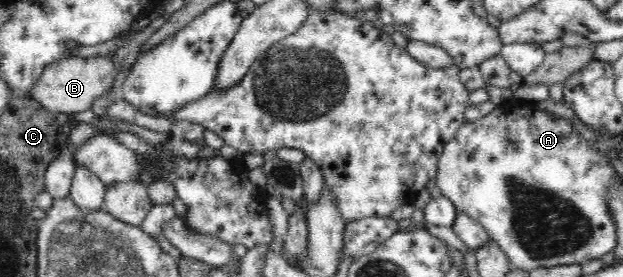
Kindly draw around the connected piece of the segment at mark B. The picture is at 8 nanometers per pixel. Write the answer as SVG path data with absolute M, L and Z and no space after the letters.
M70 57L65 61L58 62L49 67L44 75L41 75L41 83L33 92L35 99L46 109L58 114L76 113L90 109L92 101L102 95L104 91L110 89L118 69L114 67L114 62L110 58L92 57L92 59L82 59L82 57Z

